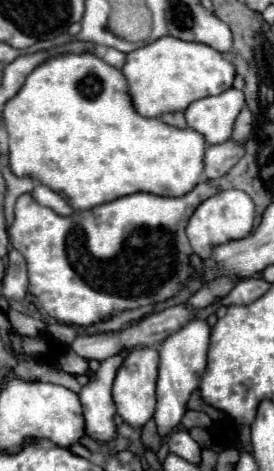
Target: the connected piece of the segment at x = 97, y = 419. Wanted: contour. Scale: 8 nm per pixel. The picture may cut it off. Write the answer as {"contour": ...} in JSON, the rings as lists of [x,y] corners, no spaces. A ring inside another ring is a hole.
{"contour":[[[122,350],[116,356],[100,362],[100,368],[94,378],[90,378],[90,382],[80,390],[80,402],[86,418],[86,434],[96,440],[106,442],[116,436],[116,406],[112,402],[112,382],[126,354],[128,350]]]}

